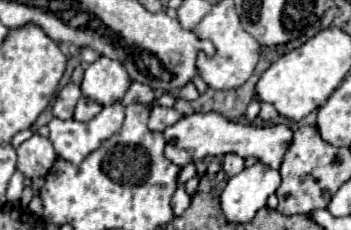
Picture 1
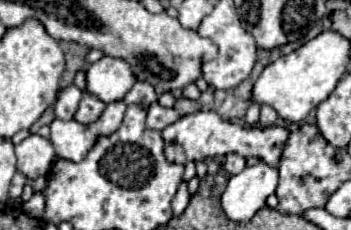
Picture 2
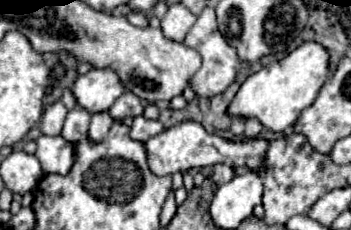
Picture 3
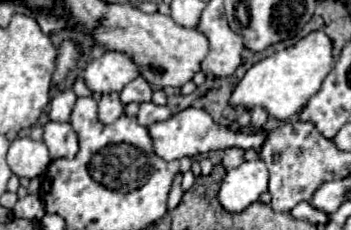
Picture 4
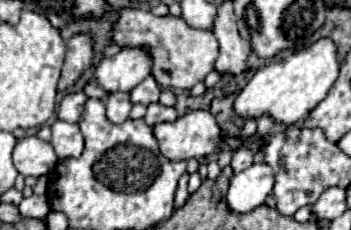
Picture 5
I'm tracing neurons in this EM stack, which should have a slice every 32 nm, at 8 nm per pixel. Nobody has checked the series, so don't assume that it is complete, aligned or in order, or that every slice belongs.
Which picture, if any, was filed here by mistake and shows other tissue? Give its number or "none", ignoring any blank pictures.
none

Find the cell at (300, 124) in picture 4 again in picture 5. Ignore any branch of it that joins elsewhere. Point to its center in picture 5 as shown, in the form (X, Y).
(306, 164)

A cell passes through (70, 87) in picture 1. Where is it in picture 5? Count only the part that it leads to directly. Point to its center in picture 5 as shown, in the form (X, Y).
(73, 104)

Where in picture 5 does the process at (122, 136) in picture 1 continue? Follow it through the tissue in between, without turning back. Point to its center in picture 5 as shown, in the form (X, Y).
(121, 183)

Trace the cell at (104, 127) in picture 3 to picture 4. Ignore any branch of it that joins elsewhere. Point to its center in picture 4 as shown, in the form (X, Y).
(110, 108)

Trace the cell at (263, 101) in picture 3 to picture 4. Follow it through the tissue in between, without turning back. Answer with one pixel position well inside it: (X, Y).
(283, 83)

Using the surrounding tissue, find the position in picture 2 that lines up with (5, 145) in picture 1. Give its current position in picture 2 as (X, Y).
(5, 145)

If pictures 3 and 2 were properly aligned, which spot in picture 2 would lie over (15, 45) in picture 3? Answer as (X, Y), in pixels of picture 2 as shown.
(32, 29)

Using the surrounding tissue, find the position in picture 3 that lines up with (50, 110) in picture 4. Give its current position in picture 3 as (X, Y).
(43, 124)

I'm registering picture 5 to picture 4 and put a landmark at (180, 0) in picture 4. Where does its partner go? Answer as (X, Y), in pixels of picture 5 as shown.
(190, 2)

